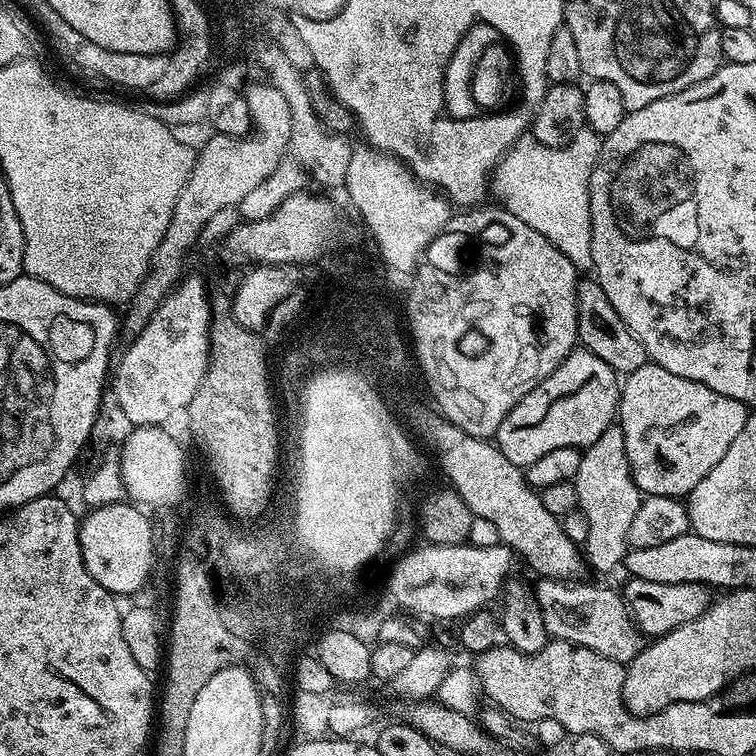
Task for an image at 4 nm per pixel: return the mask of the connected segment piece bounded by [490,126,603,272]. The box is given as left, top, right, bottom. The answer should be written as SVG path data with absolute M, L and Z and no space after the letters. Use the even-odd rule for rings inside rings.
M587 126L566 147L543 146L531 134L525 134L511 145L490 178L491 191L503 203L503 209L549 238L580 272L591 271L593 266L589 178L602 144L601 135Z

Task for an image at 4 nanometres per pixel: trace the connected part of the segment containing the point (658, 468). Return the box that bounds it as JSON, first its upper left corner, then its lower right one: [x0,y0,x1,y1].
[618,362,749,497]

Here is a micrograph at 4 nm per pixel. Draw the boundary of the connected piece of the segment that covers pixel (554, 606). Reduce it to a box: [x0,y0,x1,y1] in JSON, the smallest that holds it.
[535,578,646,666]

